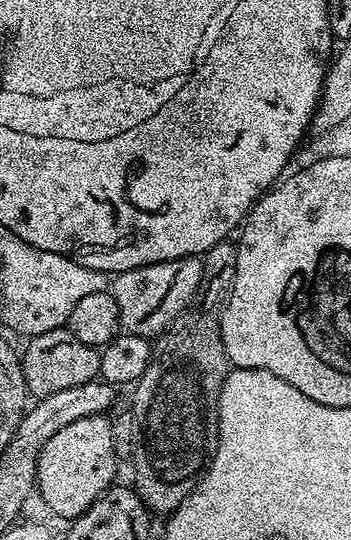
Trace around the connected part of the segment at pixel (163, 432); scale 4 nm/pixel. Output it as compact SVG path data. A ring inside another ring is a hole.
M228 240L219 242L214 248L210 248L207 254L203 255L202 261L204 263L204 274L200 278L200 288L196 291L196 297L192 305L172 321L171 326L164 331L162 336L155 339L154 347L151 349L151 358L148 367L146 367L144 374L134 386L136 395L132 398L132 402L135 405L132 407L132 410L136 415L139 437L142 439L134 454L134 463L136 462L136 483L134 483L134 489L153 515L164 514L163 516L171 516L175 514L178 507L182 505L183 500L185 500L189 492L192 491L193 487L196 486L197 480L201 477L201 474L205 471L210 459L213 457L220 435L221 389L224 383L224 375L227 374L230 369L230 363L224 351L224 345L222 344L220 314L224 310L224 304L228 300L228 295L232 292L232 277L236 271L236 247Z

